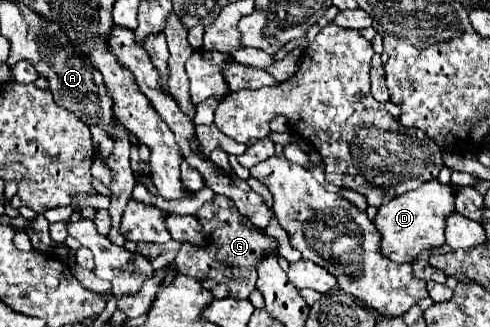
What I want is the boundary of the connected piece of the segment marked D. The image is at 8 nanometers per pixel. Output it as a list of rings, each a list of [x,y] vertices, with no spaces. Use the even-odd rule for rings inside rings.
[[[434,178],[424,182],[420,188],[382,204],[374,218],[374,226],[382,234],[382,252],[394,262],[412,262],[422,250],[430,250],[430,246],[442,246],[446,242],[446,218],[456,212],[456,194],[458,190],[454,184],[442,184]]]

